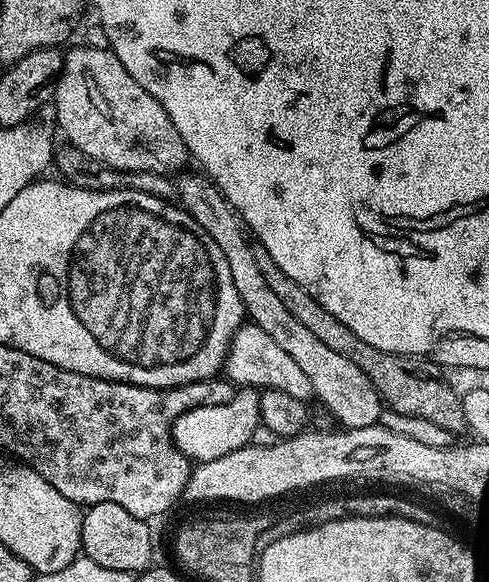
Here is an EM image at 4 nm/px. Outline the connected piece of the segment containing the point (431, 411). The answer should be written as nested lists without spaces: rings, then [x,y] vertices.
[[[253,244],[253,253],[255,262],[259,262],[259,270],[267,281],[267,286],[271,286],[271,290],[279,298],[279,302],[283,302],[283,306],[287,306],[287,310],[291,310],[291,314],[297,321],[302,326],[307,326],[307,330],[311,330],[311,334],[315,334],[315,338],[319,338],[319,342],[331,346],[331,350],[335,350],[335,354],[343,354],[343,358],[355,362],[355,366],[359,366],[359,370],[363,370],[363,374],[367,374],[367,378],[373,383],[377,393],[381,395],[386,409],[415,418],[427,418],[429,421],[435,422],[435,426],[443,426],[443,430],[454,434],[466,431],[461,398],[456,391],[453,393],[443,381],[436,380],[433,376],[420,376],[419,373],[412,372],[405,365],[408,364],[406,357],[375,350],[375,346],[367,346],[367,342],[363,342],[363,338],[351,334],[351,330],[347,330],[347,326],[343,326],[343,322],[339,322],[339,318],[335,318],[335,314],[327,314],[327,310],[323,310],[321,303],[315,298],[311,298],[311,294],[307,294],[307,290],[303,290],[303,286],[299,286],[299,282],[291,282],[291,278],[287,278],[287,274],[283,274],[283,270],[279,270],[279,266],[275,266],[275,258],[271,258],[271,254],[267,254],[267,250],[261,244]]]

